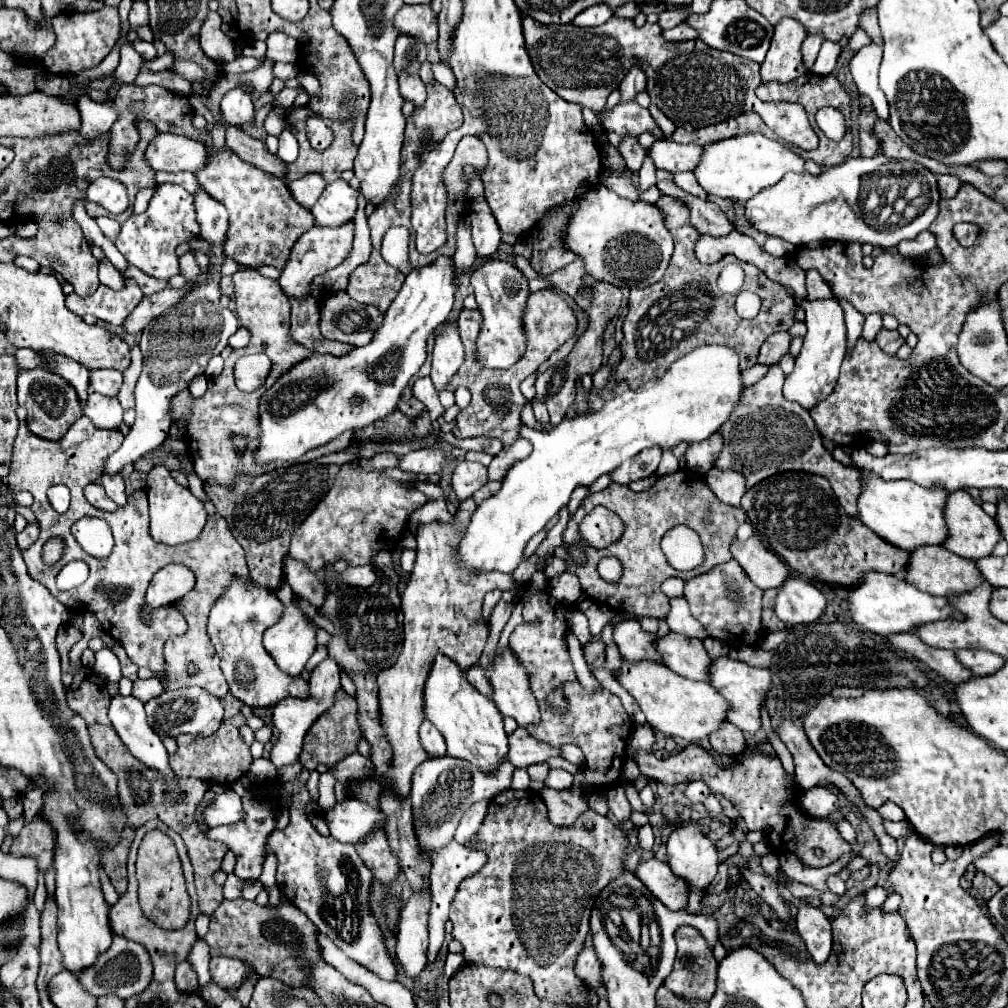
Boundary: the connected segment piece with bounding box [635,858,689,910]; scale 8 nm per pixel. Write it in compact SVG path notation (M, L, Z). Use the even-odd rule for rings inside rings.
M651 858L647 862L641 862L635 874L669 910L685 910L689 898L685 892L689 892L689 884L685 884L685 880L677 880L669 864Z

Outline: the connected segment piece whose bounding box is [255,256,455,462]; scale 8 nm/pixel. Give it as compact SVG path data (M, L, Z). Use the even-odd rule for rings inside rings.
M439 258L435 264L417 268L407 274L397 298L385 312L385 320L381 328L377 328L373 340L361 348L353 348L347 356L331 356L331 354L313 354L305 362L291 368L283 374L263 396L261 396L261 434L259 442L261 448L255 454L257 462L273 462L273 460L287 460L297 462L307 450L323 446L337 438L345 430L359 430L369 426L375 420L385 418L393 410L397 410L397 402L413 374L419 372L427 358L427 338L429 334L447 320L453 308L453 286L455 266L451 258Z

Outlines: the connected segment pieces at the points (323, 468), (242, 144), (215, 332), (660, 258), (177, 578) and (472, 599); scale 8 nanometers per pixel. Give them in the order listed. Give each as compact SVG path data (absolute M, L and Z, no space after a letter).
M351 444L349 448L345 448L341 452L321 456L313 462L293 464L287 468L275 468L261 476L241 474L241 476L237 476L237 484L235 484L233 492L231 492L231 488L217 484L215 480L203 482L205 494L215 504L217 512L227 520L231 534L243 546L247 566L251 570L251 578L255 584L261 584L261 588L269 588L271 592L279 588L279 584L283 582L281 580L283 578L283 560L287 558L289 540L291 540L293 532L319 504L321 496L327 494L341 464L357 458L359 448L361 448L361 444Z
M227 126L227 148L233 150L245 162L261 168L263 172L269 172L269 174L285 180L287 166L279 160L279 156L269 154L263 142L251 138L249 134L245 134L233 126Z
M207 192L195 194L195 208L197 208L197 222L201 228L201 240L205 240L211 248L211 268L209 278L203 286L193 288L187 292L177 306L173 306L169 312L159 316L159 322L151 322L141 332L141 352L143 352L143 372L135 388L135 412L137 418L131 426L131 432L125 436L123 446L107 458L105 474L117 474L123 470L125 464L139 460L141 456L155 450L167 436L169 428L173 424L171 414L171 400L181 390L187 390L191 380L197 376L203 376L207 362L211 356L221 354L227 346L227 340L231 334L237 332L239 322L235 314L229 308L221 306L221 264L223 264L223 244L225 244L225 232L229 230L229 216L227 210L213 200Z
M603 186L583 194L577 204L579 210L569 216L563 232L563 246L585 262L589 276L617 288L647 288L663 278L673 254L673 238L657 206L625 200Z
M169 564L165 568L161 568L145 594L145 608L141 612L141 620L145 624L149 624L151 612L159 606L167 606L173 604L177 598L185 596L195 584L195 576L187 566L181 564Z
M473 498L467 500L467 508L459 508L455 514L455 522L431 522L423 524L417 530L417 562L411 572L411 578L401 596L401 610L405 614L405 642L399 660L379 672L379 704L381 704L381 724L393 746L393 762L387 774L389 784L395 792L405 798L409 796L413 772L419 764L429 760L431 756L421 748L419 742L419 726L423 722L423 686L429 676L429 668L433 666L435 656L441 652L443 656L457 662L457 666L467 672L471 666L479 664L487 642L487 624L481 620L483 596L495 588L513 586L511 574L501 572L485 572L485 576L469 576L469 572L461 572L457 568L457 544L461 542L463 530L467 528L473 512Z

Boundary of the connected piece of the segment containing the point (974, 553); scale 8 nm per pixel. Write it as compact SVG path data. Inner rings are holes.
M953 492L945 506L945 520L949 526L949 538L943 542L947 550L951 550L957 556L979 560L985 556L991 556L995 544L999 542L999 526L997 522L967 494L967 492Z

